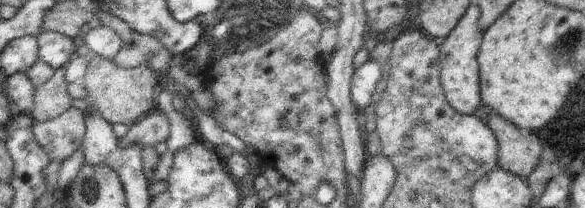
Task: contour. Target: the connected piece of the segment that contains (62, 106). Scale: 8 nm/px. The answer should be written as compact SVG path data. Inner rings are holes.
M71 62L56 70L56 74L43 86L34 90L32 118L35 123L48 122L58 118L71 107L72 99L65 82L66 68Z

